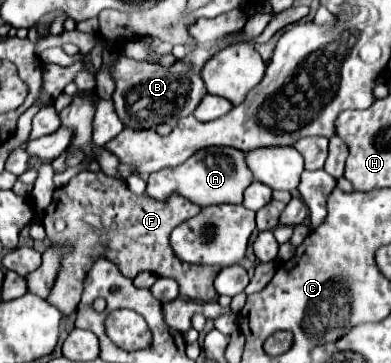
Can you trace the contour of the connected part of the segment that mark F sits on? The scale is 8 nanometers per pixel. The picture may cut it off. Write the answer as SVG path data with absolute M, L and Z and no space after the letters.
M80 171L76 177L70 179L68 185L58 187L54 191L54 201L46 209L44 221L42 221L44 227L46 227L48 239L54 245L64 245L64 241L68 241L72 245L72 253L68 253L68 257L64 257L64 261L60 261L60 273L56 275L56 285L52 287L52 293L48 295L48 303L56 305L64 319L70 313L74 313L78 309L78 303L80 303L84 275L88 273L88 267L92 267L92 263L100 257L116 263L124 277L134 279L142 271L148 271L148 273L154 273L154 275L160 275L160 277L172 277L172 279L178 281L180 295L184 299L214 301L216 299L214 277L222 267L218 267L218 265L188 265L188 263L180 261L170 247L172 229L178 227L182 221L198 215L198 213L200 213L200 207L192 201L186 201L180 195L170 195L166 201L154 201L148 195L134 195L128 187L124 189L124 185L118 179L112 179L112 177L104 175L102 171L98 171L98 173Z

